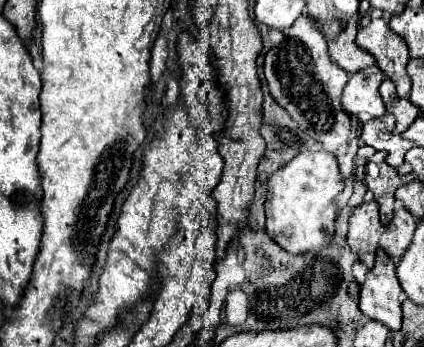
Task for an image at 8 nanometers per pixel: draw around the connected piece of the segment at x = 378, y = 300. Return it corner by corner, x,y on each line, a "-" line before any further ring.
378,248
376,250
376,264
366,274
364,284
360,286
360,300
358,308
372,320
386,324
390,330
400,330
402,310
400,310
400,296
402,288
396,278
396,266
392,258

